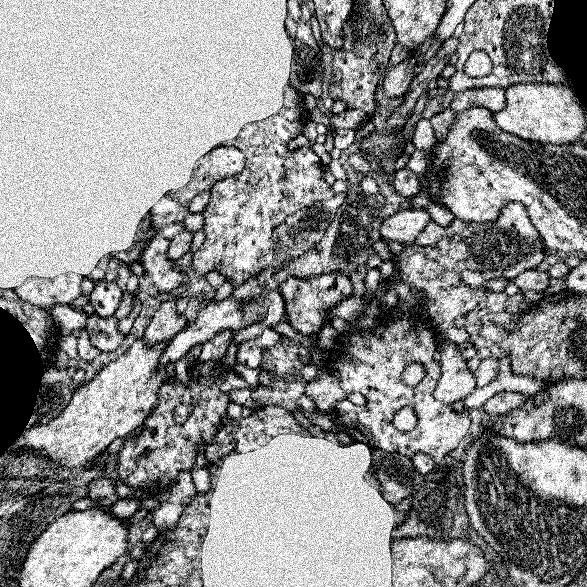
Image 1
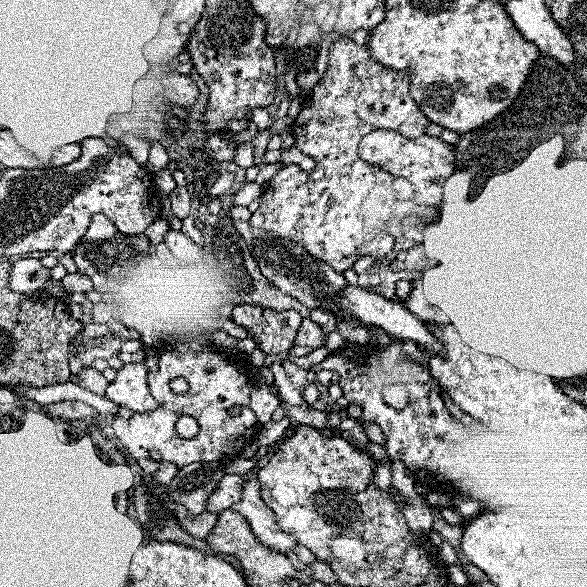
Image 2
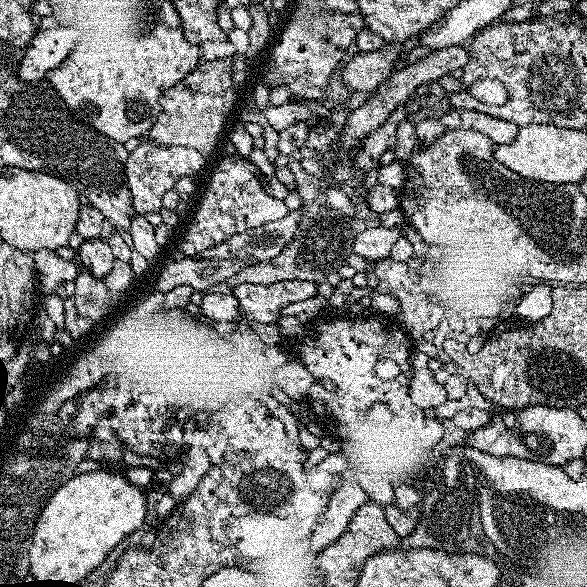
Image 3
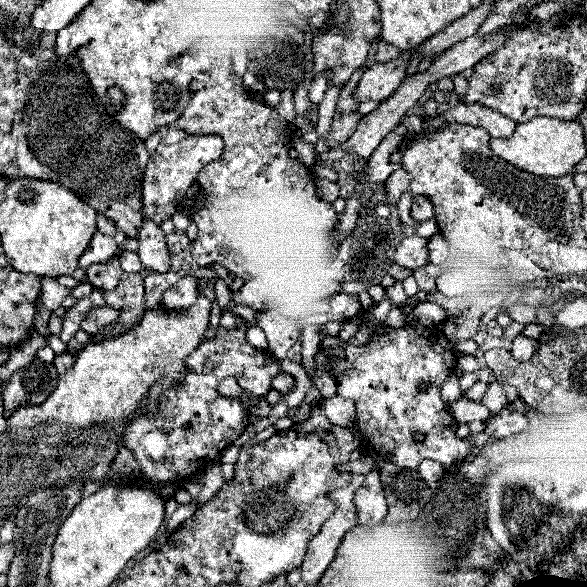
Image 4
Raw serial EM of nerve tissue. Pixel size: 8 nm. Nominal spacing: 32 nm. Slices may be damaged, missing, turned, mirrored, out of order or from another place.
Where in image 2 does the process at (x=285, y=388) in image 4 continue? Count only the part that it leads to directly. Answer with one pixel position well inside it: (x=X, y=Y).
(x=325, y=379)

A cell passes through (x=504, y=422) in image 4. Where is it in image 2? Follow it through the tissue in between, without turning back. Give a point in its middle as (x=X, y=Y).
(x=74, y=411)

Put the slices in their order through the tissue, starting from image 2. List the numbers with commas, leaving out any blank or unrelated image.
2, 1, 3, 4

